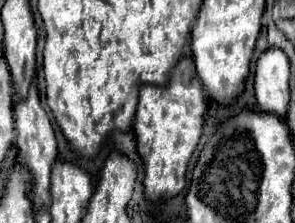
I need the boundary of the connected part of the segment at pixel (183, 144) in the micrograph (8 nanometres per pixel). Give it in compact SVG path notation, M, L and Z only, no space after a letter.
M184 55L176 63L166 85L150 85L140 91L140 101L134 117L134 135L138 141L138 153L146 169L144 193L150 201L176 197L184 189L186 167L202 135L204 113L206 97L202 81L196 75L194 59L188 55Z

